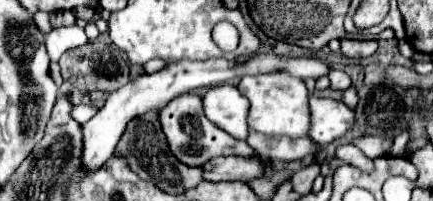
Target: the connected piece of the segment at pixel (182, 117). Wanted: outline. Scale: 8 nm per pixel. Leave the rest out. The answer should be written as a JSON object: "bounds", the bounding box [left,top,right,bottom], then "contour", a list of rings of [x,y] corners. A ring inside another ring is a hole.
{"bounds":[159,93,255,167],"contour":[[[185,93],[185,95],[169,101],[163,107],[163,111],[159,111],[159,121],[161,121],[161,129],[167,137],[167,145],[169,145],[171,153],[189,167],[203,167],[203,163],[207,163],[215,157],[221,157],[221,155],[241,155],[241,157],[255,155],[255,151],[247,143],[233,139],[229,133],[221,131],[215,123],[211,123],[205,117],[203,101],[199,95]]]}

